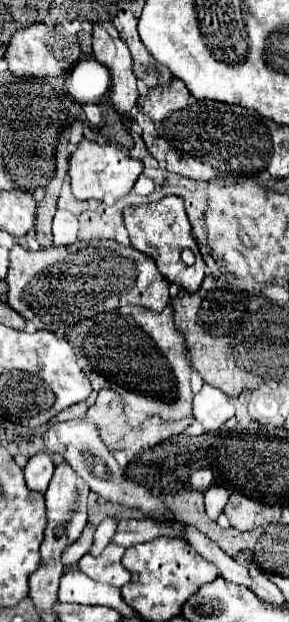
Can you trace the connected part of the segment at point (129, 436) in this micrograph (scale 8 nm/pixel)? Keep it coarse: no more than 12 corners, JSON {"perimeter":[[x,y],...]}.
{"perimeter":[[101,390],[85,420],[111,452],[135,454],[181,434],[193,420],[129,428],[121,398]]}

